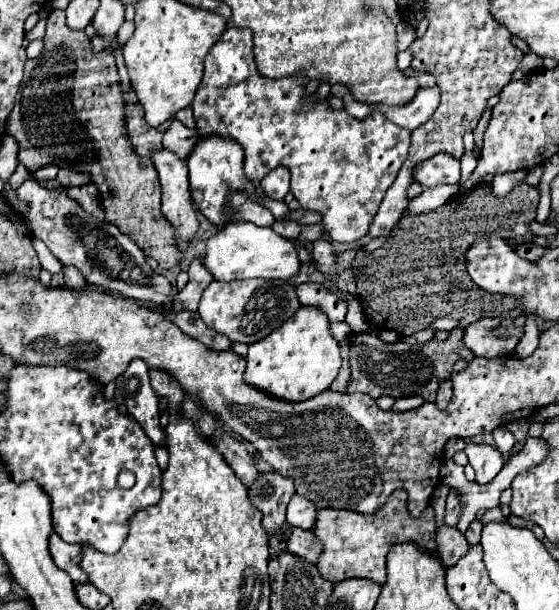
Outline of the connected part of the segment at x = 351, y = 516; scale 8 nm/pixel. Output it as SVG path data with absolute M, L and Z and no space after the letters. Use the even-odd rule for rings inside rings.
M394 490L390 500L370 516L352 510L318 510L318 526L314 528L314 534L324 544L324 552L316 564L320 574L332 584L348 578L368 578L382 586L386 582L386 556L394 544L416 542L418 548L434 554L438 530L436 512L434 508L426 508L422 516L412 518L406 508L406 496L404 490Z

